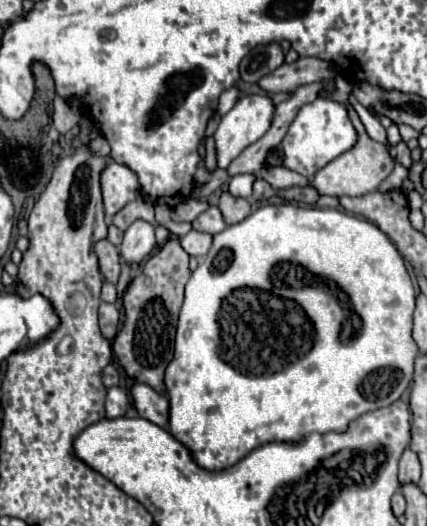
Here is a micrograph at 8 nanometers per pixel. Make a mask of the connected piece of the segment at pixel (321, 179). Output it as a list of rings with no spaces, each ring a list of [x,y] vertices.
[[[337,75],[337,79],[335,79],[335,91],[327,93],[327,97],[333,97],[335,101],[341,101],[347,107],[347,111],[351,113],[351,119],[353,119],[353,123],[355,123],[355,127],[359,131],[359,141],[355,143],[353,149],[349,149],[347,153],[339,155],[335,161],[331,161],[329,165],[325,165],[323,169],[319,169],[313,175],[313,179],[309,183],[319,191],[319,195],[333,195],[333,197],[343,197],[343,195],[359,197],[359,195],[367,195],[367,193],[375,191],[381,185],[381,181],[393,171],[393,165],[395,165],[393,159],[391,159],[391,155],[389,155],[389,147],[383,145],[383,143],[375,143],[365,133],[363,123],[359,121],[359,117],[353,111],[353,107],[347,103],[349,91],[351,91],[351,81],[345,79],[345,77],[341,77],[341,75]]]

